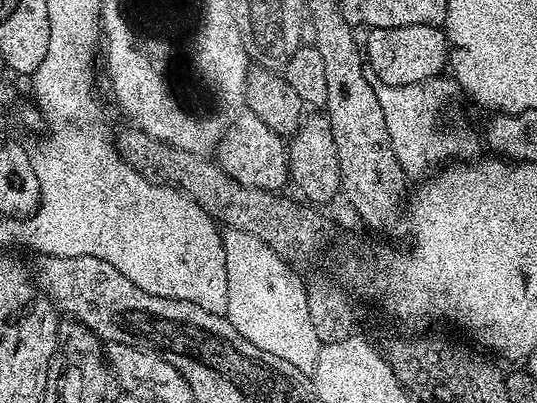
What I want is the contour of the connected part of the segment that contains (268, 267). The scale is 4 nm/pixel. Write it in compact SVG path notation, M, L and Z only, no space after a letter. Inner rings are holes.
M223 228L222 242L224 243L224 263L228 263L228 307L224 314L226 320L232 323L232 327L236 327L236 331L240 331L240 335L244 335L244 339L248 339L248 343L252 343L252 347L260 347L260 351L268 351L268 355L276 355L280 359L285 359L286 362L292 363L292 367L296 367L296 371L307 375L313 373L323 343L316 337L315 328L312 327L312 311L308 307L308 285L298 278L301 277L299 270L289 265L280 255L276 255L276 251L268 247L268 243L256 239L256 235L248 235L248 231Z

